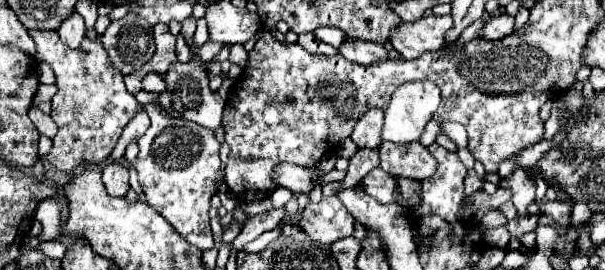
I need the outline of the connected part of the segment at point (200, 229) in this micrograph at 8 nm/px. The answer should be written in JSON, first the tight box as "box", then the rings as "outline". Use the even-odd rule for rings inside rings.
{"box":[134,103,220,249],"outline":[[[156,103],[144,105],[144,111],[148,113],[152,125],[138,141],[140,153],[134,163],[134,169],[140,175],[140,185],[142,185],[142,191],[146,193],[148,205],[152,209],[156,209],[190,245],[200,247],[200,249],[212,249],[214,239],[212,239],[212,231],[210,231],[208,209],[210,209],[210,197],[216,193],[214,181],[216,181],[216,175],[220,169],[220,143],[218,143],[214,131],[198,127],[198,123],[188,123],[186,119],[172,119],[168,115],[168,111],[160,111],[160,107],[156,107]]]}

